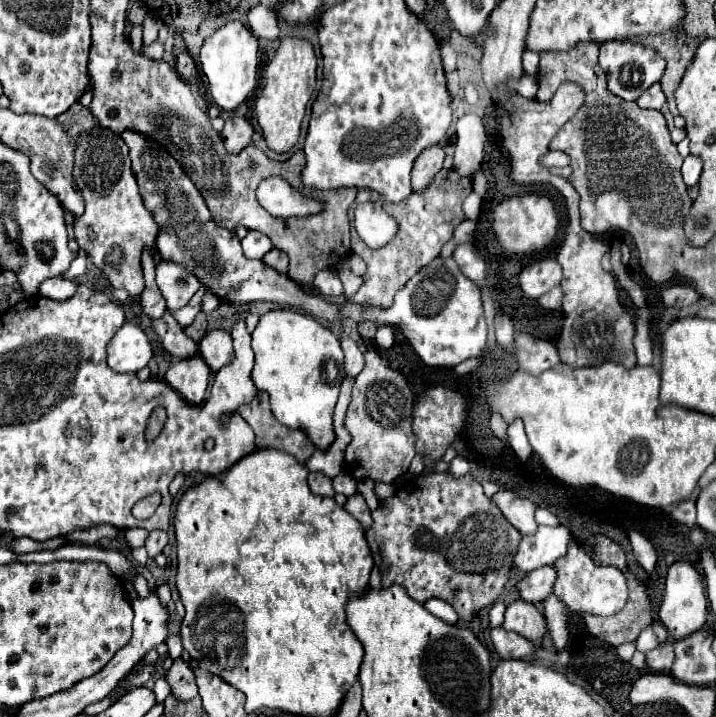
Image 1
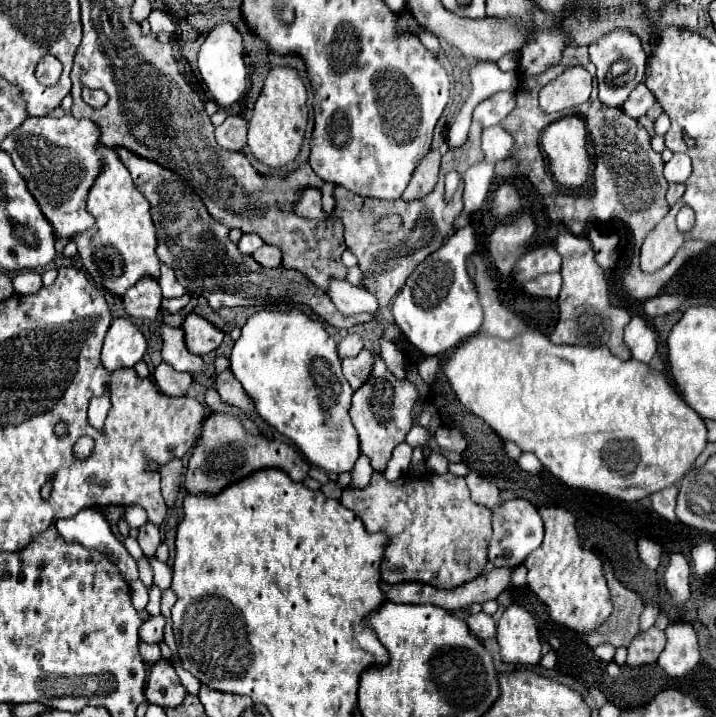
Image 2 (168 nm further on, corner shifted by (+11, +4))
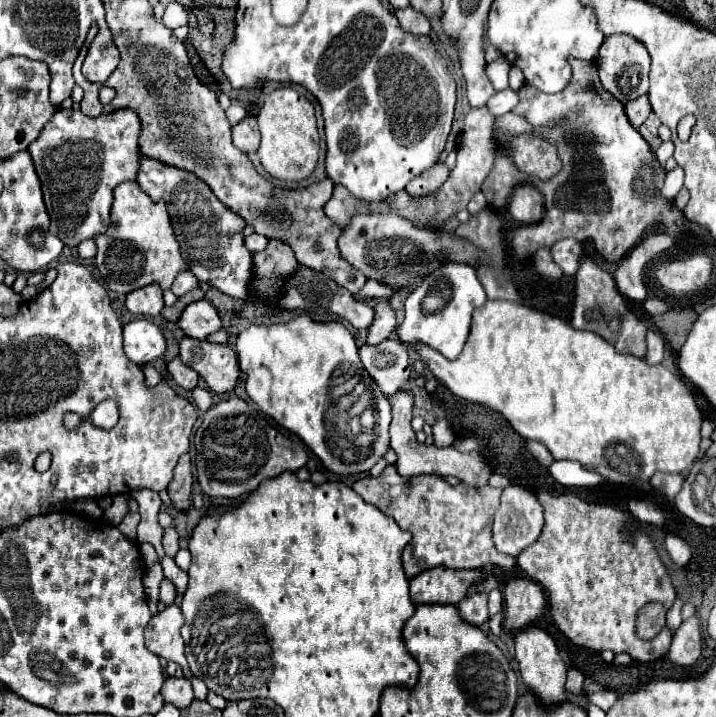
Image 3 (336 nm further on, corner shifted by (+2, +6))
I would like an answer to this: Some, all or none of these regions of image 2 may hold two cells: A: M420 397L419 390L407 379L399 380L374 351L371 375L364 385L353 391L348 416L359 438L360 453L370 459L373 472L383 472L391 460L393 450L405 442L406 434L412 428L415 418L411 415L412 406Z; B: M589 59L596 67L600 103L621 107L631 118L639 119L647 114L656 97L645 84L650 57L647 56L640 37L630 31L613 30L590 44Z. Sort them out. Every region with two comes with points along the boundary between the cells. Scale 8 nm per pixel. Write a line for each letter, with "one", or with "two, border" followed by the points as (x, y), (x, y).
A: one
B: two, border (644, 82), (640, 81), (631, 90), (621, 106)

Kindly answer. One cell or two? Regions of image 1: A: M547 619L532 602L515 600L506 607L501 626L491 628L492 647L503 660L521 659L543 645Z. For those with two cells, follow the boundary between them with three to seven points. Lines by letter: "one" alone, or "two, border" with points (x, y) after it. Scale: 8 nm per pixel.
A: two, border (502, 624), (507, 630), (516, 631), (526, 637), (536, 647)

